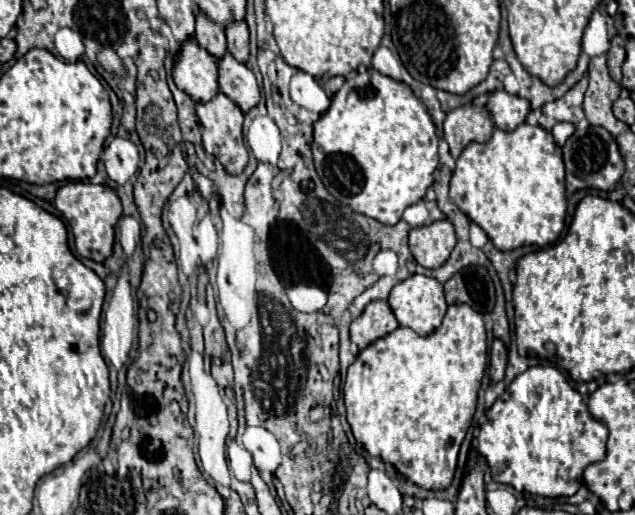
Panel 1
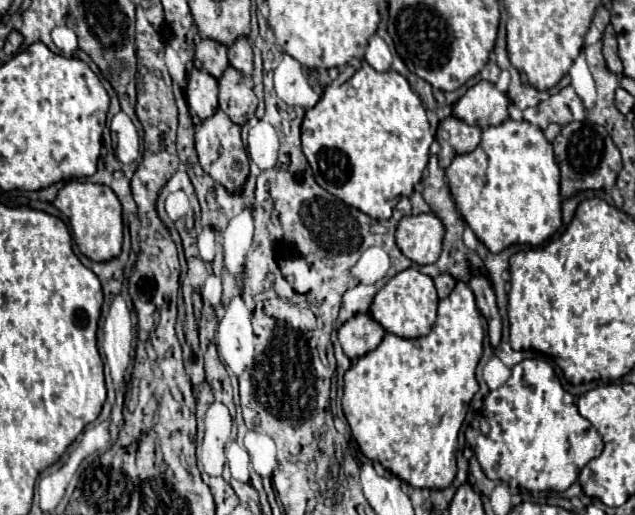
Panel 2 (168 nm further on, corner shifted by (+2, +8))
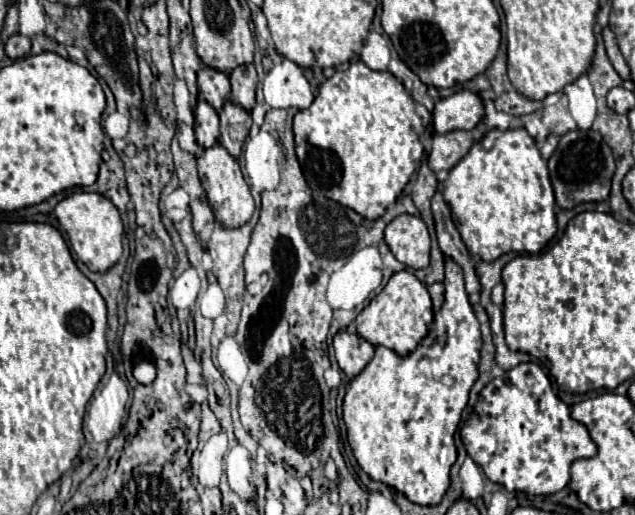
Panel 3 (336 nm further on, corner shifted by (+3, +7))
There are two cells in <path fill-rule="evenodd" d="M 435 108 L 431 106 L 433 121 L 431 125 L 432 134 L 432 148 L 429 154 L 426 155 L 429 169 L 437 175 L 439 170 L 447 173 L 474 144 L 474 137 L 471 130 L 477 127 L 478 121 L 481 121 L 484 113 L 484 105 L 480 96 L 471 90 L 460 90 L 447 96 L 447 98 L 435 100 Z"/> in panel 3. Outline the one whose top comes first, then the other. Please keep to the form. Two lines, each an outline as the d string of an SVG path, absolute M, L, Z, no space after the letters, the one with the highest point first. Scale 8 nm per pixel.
M460 90L435 100L435 108L431 106L433 121L432 134L445 134L446 132L462 130L471 131L477 127L484 113L484 105L480 96L471 90Z
M456 130L445 134L432 136L432 148L426 155L429 169L437 175L439 170L447 173L474 144L474 137L471 131Z

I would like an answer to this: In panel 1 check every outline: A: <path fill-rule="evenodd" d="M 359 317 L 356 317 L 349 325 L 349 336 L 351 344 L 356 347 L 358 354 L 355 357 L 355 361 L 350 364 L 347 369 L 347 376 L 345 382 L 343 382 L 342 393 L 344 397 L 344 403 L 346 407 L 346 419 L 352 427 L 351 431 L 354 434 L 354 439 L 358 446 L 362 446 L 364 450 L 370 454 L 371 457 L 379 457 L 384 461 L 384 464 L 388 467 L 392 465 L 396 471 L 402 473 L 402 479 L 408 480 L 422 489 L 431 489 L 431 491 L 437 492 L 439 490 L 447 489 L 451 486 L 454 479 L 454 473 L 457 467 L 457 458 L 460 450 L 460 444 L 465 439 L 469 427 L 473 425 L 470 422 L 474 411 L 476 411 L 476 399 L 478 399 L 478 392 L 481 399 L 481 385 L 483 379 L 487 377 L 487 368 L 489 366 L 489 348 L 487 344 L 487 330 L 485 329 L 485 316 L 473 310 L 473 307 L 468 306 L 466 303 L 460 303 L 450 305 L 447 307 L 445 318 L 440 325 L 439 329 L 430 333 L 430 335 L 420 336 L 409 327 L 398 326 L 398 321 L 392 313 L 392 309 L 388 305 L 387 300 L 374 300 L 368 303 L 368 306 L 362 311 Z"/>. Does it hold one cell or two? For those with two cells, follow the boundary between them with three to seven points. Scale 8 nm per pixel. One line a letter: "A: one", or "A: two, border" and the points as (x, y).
A: two, border (399, 326), (378, 338), (358, 351)

